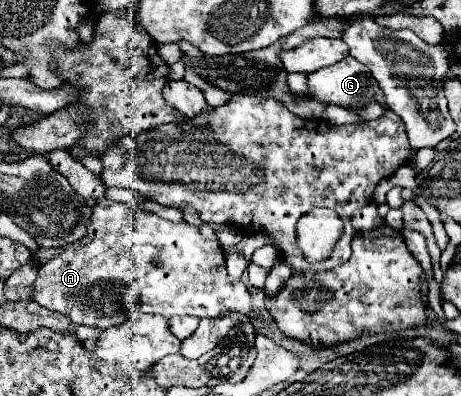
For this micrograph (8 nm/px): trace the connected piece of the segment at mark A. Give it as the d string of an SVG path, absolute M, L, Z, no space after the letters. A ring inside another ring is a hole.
M99 198L85 238L75 244L63 246L63 252L37 266L37 280L33 282L33 302L39 306L65 314L71 322L93 326L93 328L111 328L139 314L159 314L165 318L173 316L197 316L197 318L217 318L227 312L243 314L249 320L261 318L255 314L251 304L249 290L241 280L229 280L225 268L223 248L215 240L207 240L201 232L187 222L171 222L157 214L145 212L141 204L121 204L107 198Z

